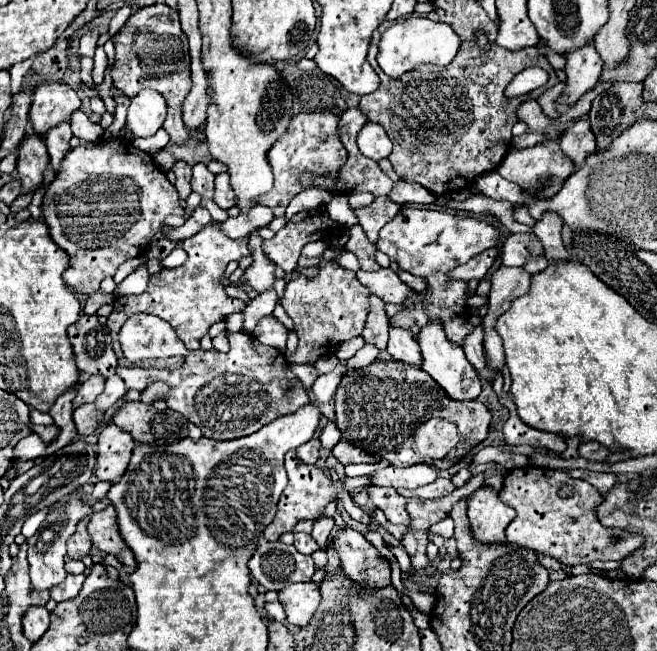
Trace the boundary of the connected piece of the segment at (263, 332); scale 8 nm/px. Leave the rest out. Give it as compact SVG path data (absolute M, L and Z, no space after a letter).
M273 315L263 317L253 331L253 337L265 345L271 345L279 351L285 351L285 341L287 341L287 329L283 323L279 323Z

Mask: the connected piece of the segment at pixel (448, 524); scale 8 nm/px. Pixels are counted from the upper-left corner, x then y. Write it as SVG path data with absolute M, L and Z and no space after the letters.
M445 517L429 527L429 535L441 535L441 537L453 537L453 521L451 517Z

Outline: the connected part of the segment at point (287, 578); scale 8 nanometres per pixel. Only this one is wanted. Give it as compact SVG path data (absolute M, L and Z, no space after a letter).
M261 539L255 555L249 559L251 575L267 589L281 591L297 581L311 581L315 573L313 559L301 555L293 545Z

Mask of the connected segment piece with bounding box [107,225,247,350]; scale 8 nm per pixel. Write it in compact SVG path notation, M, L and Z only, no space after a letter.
M207 225L193 237L185 239L181 247L187 251L185 265L177 269L161 269L149 281L149 287L139 295L117 297L113 303L113 313L107 317L107 329L113 339L113 347L119 347L119 329L123 321L135 313L151 313L165 319L177 333L177 337L185 343L188 350L200 348L201 337L209 331L209 327L217 321L223 321L227 315L243 311L245 303L241 299L233 299L225 293L221 285L221 275L225 267L233 259L241 259L247 255L247 237L231 241L219 233L219 225Z

